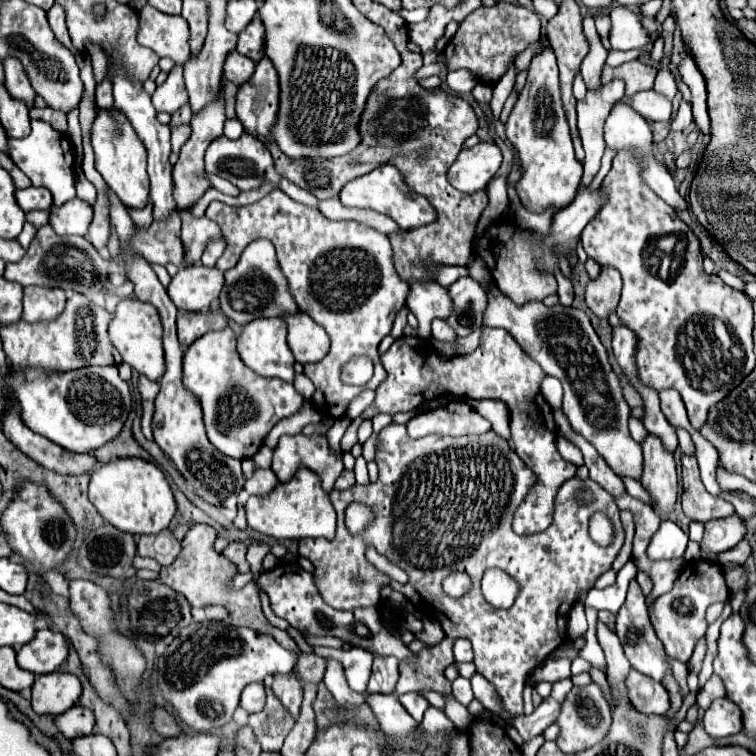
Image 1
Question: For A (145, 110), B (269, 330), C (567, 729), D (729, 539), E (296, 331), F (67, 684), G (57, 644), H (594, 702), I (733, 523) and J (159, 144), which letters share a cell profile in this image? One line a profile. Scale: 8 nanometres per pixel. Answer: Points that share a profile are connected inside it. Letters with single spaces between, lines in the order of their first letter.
A J
B
C H
D I
E
F
G

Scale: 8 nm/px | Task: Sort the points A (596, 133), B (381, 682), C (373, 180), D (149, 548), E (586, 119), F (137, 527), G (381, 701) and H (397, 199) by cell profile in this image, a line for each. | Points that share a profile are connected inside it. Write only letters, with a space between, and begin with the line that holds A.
A E
B
C H
D
F
G

